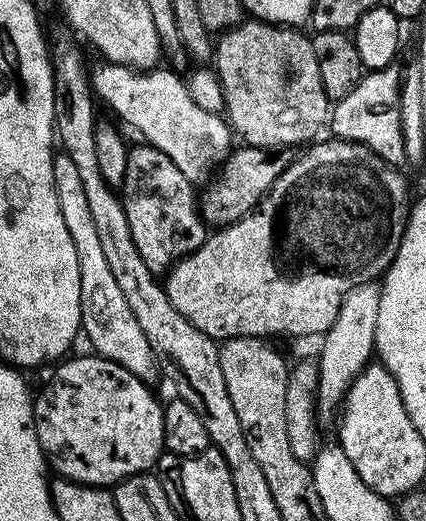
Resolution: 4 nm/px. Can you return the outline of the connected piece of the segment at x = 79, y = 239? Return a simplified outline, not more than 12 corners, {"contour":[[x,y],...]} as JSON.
{"contour":[[52,158],[78,251],[80,327],[99,356],[152,383],[156,356],[106,263],[74,159]]}

